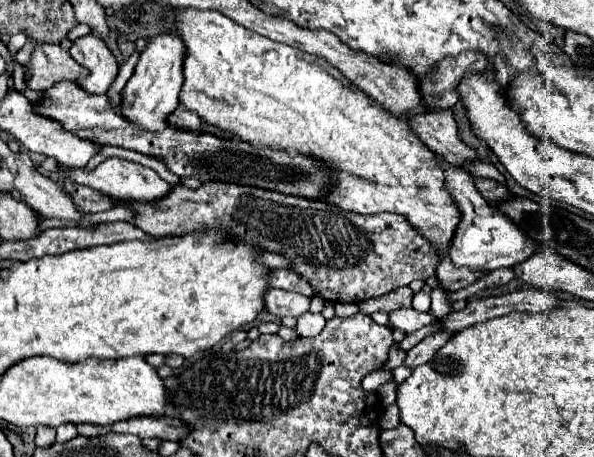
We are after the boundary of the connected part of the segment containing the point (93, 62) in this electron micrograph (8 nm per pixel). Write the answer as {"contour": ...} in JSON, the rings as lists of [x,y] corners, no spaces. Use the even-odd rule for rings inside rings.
{"contour":[[[96,36],[78,38],[70,48],[70,56],[90,72],[86,78],[76,80],[76,84],[90,94],[104,94],[118,74],[116,58]]]}

